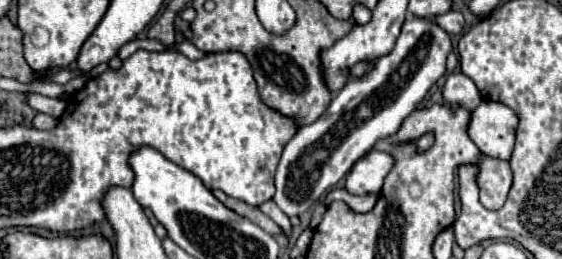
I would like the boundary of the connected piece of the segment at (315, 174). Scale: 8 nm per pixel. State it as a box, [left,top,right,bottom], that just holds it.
[273,17,451,217]

